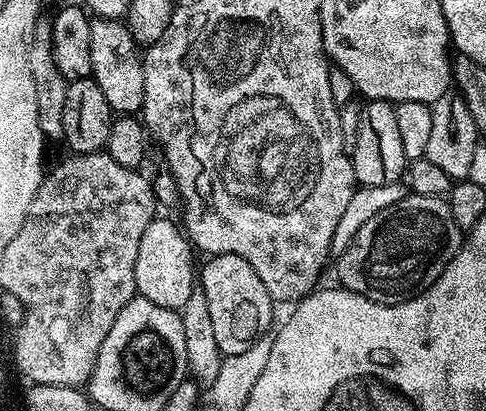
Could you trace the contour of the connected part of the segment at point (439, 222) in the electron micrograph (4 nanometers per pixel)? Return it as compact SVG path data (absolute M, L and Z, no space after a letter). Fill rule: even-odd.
M409 192L403 200L391 204L391 208L383 208L379 216L371 216L371 220L367 220L367 224L359 228L351 244L336 259L340 285L359 296L367 296L367 300L372 302L406 302L408 298L423 293L431 288L431 284L435 284L435 280L439 280L443 268L451 264L462 245L463 232L451 216L448 201L444 197L432 198Z

